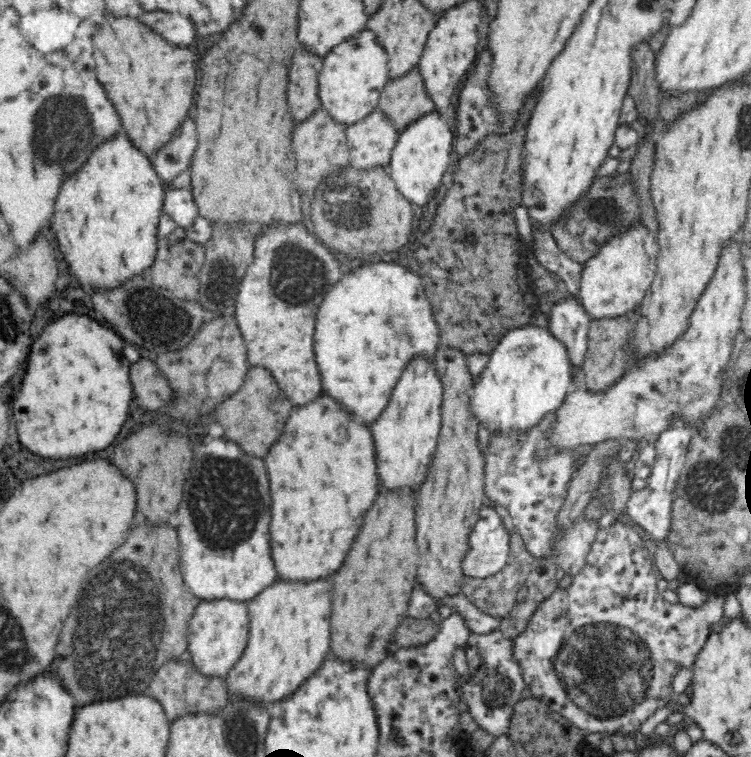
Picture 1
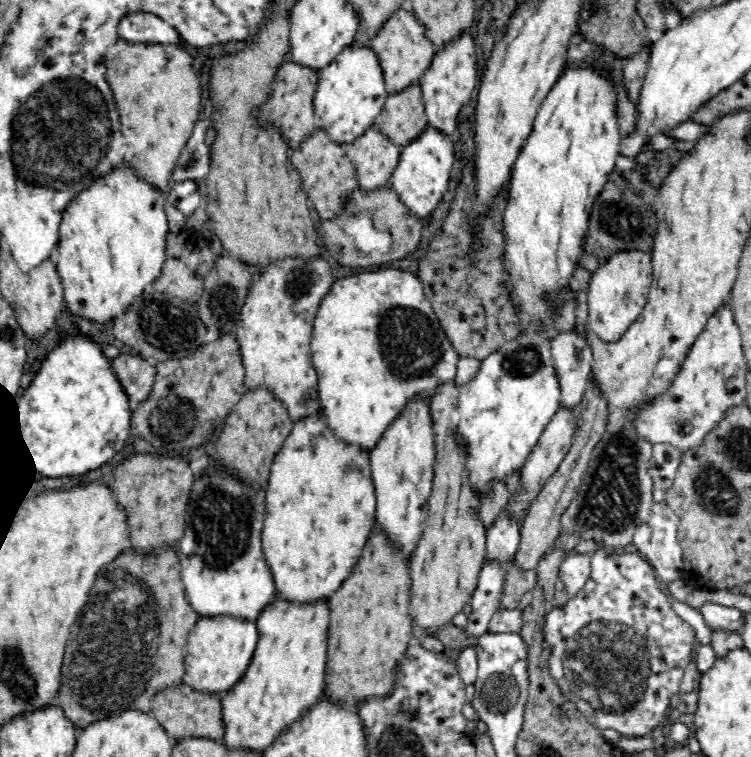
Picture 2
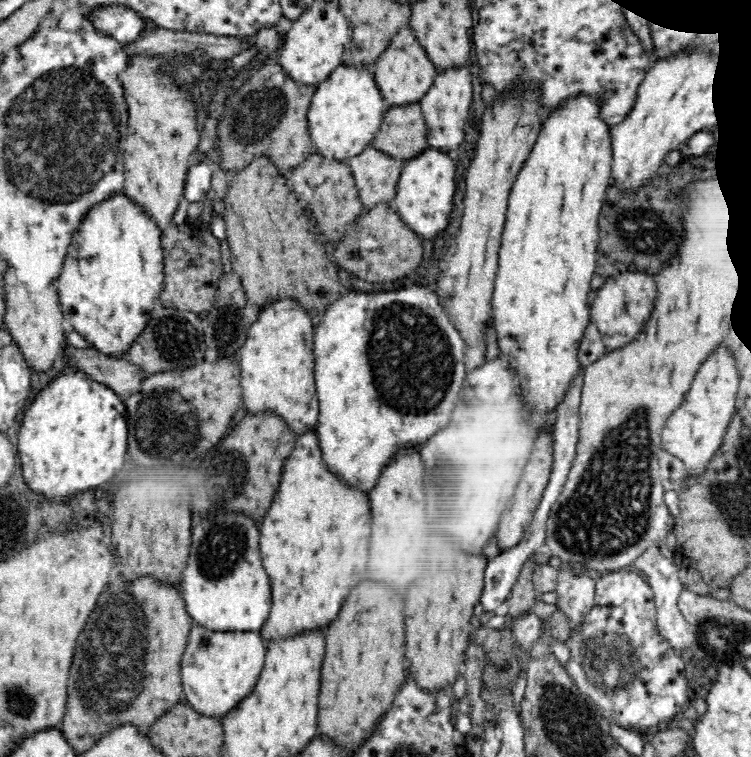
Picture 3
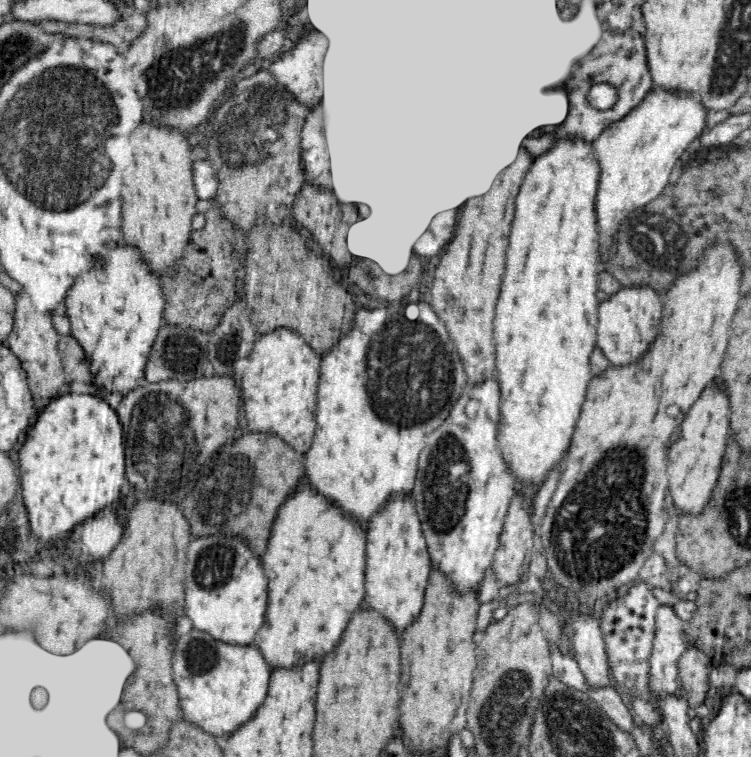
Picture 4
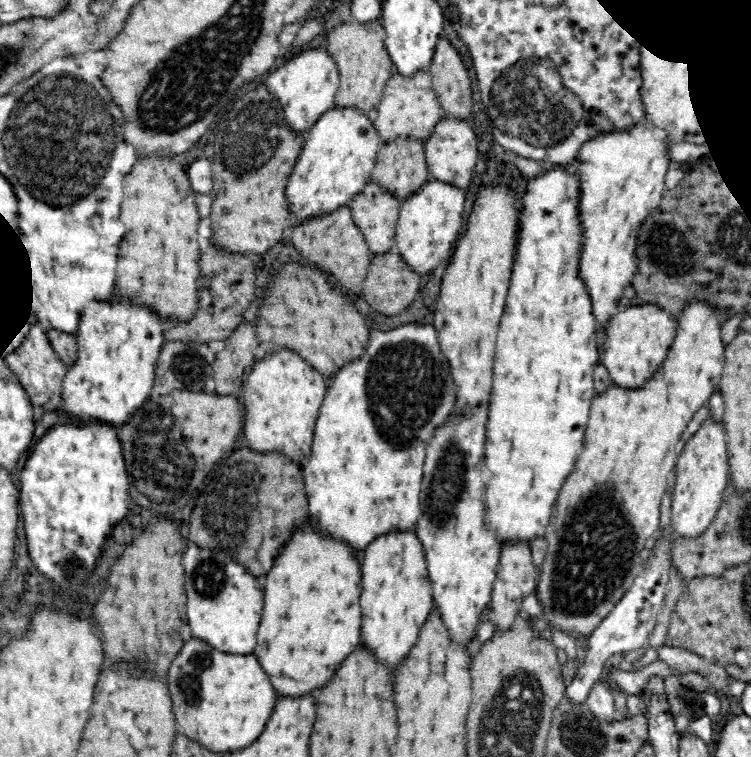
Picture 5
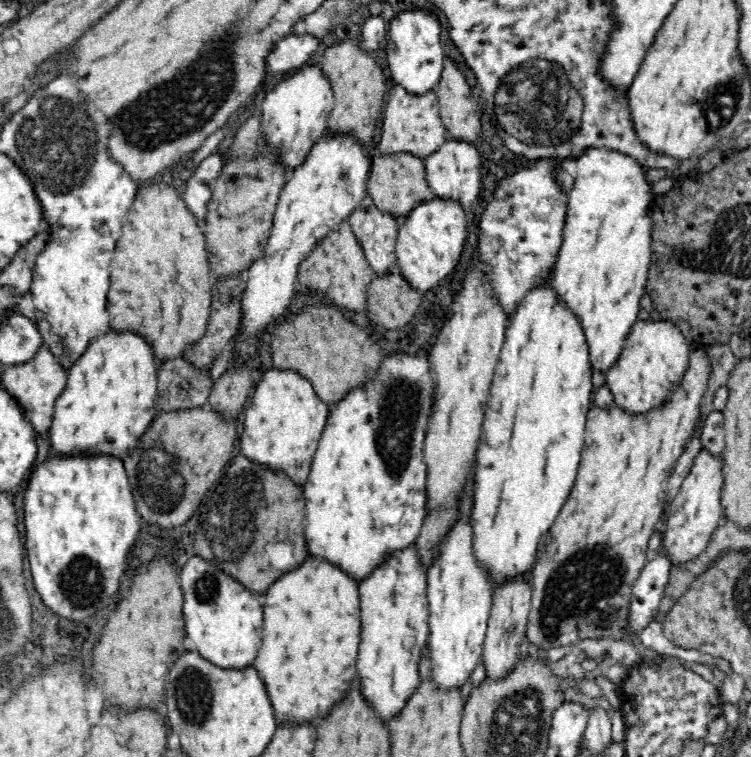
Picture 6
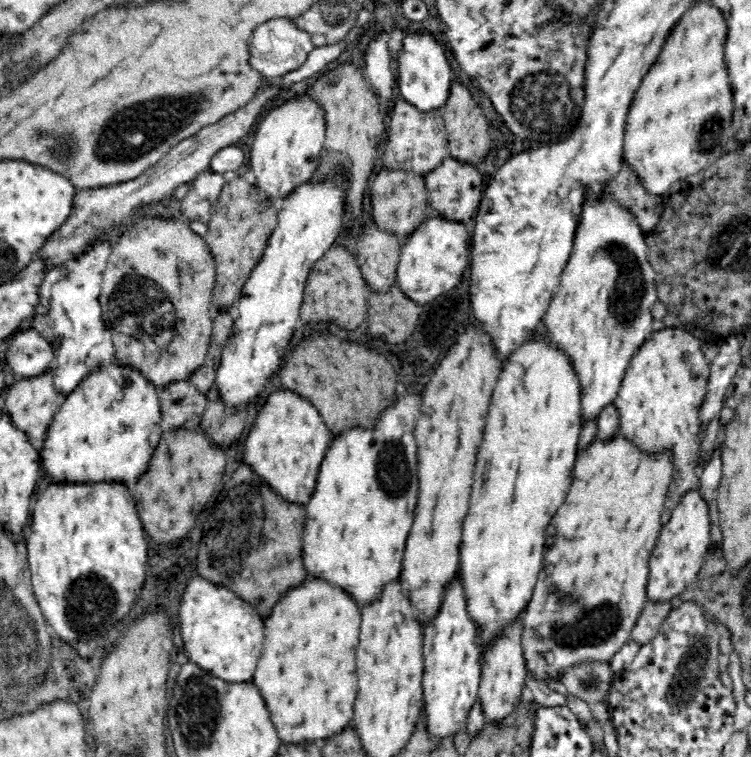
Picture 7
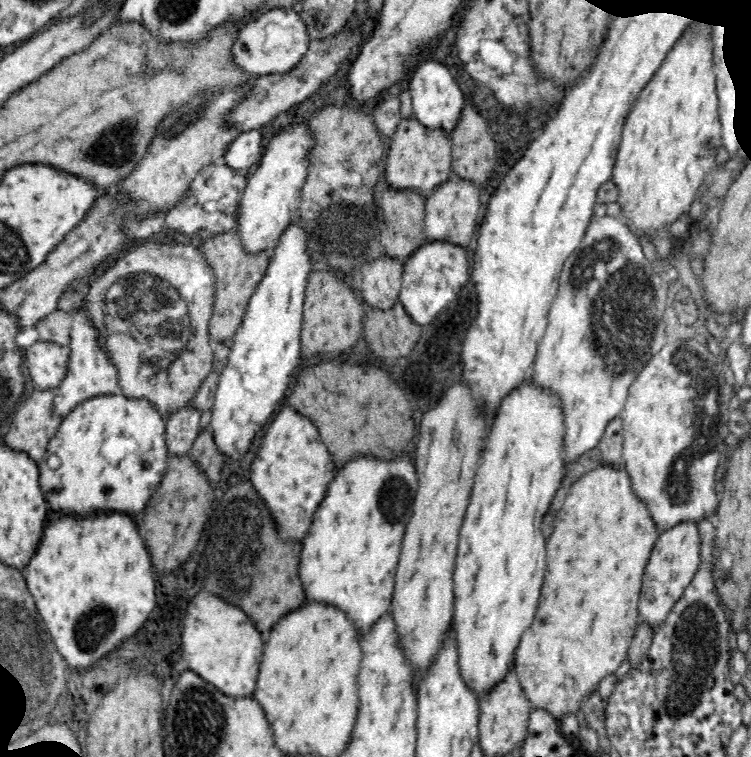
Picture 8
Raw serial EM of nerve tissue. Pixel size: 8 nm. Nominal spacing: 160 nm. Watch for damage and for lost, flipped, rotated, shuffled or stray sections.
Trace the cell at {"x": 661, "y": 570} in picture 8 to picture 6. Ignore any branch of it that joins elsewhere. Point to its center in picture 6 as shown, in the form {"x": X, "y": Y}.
{"x": 696, "y": 511}

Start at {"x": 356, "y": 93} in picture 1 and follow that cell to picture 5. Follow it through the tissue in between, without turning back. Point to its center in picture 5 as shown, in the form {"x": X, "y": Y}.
{"x": 339, "y": 154}

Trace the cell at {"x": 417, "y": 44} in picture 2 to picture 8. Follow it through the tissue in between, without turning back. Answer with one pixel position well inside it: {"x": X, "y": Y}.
{"x": 419, "y": 158}

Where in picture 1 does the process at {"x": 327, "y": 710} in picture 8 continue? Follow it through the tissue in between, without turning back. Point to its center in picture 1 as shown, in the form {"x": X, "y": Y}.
{"x": 324, "y": 473}

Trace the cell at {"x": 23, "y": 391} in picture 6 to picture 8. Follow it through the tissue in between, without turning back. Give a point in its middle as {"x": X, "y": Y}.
{"x": 35, "y": 422}

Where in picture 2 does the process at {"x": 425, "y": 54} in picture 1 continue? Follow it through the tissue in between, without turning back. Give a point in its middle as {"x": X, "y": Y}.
{"x": 446, "y": 86}

